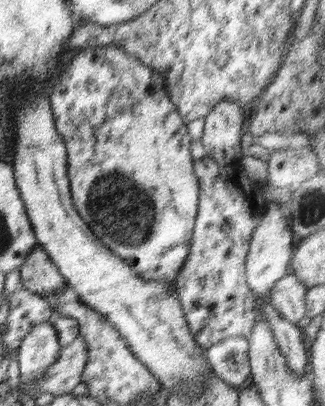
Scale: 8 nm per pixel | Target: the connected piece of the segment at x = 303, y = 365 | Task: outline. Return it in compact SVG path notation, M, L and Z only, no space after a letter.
M267 295L261 315L268 320L272 334L274 334L274 341L278 344L282 355L286 357L292 373L297 374L300 378L308 376L309 354L302 342L304 335L300 328L296 324L282 319L271 307Z

